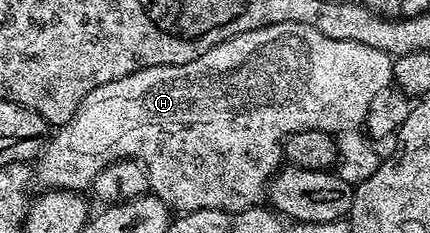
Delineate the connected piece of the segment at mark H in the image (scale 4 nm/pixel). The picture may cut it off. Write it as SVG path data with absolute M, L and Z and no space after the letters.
M282 22L281 24L266 25L264 28L252 29L248 33L240 33L229 40L214 45L202 58L185 60L178 64L163 64L162 66L150 66L137 72L131 72L128 76L118 78L114 82L106 82L86 98L78 106L78 110L70 118L70 122L59 129L60 132L49 139L45 149L38 157L38 180L52 190L84 190L91 185L94 177L106 166L110 166L116 160L138 160L146 162L150 169L150 188L156 197L167 204L169 209L177 213L193 212L194 210L226 210L227 212L241 212L247 208L255 208L265 199L268 191L268 182L281 167L284 160L284 141L291 132L302 130L322 130L339 134L341 132L357 131L365 123L367 112L371 103L375 101L375 95L383 88L393 83L392 78L393 57L388 56L382 50L374 50L374 46L366 46L362 42L343 41L326 37L318 30L308 25L300 25L298 22Z

